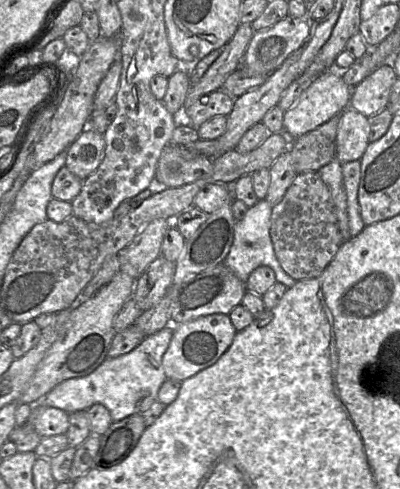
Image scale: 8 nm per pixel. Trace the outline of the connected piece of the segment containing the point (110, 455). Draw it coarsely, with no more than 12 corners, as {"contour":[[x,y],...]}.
{"contour":[[140,413],[112,421],[93,467],[122,463],[146,428]]}

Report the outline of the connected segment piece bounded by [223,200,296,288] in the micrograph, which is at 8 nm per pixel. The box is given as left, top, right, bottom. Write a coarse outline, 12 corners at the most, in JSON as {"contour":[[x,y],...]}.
{"contour":[[258,200],[235,221],[223,264],[243,283],[268,266],[288,288],[270,237],[273,206]]}

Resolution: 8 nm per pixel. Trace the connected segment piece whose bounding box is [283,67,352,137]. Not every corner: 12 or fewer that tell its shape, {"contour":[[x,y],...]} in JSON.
{"contour":[[329,69],[285,110],[299,137],[350,107],[352,88]]}

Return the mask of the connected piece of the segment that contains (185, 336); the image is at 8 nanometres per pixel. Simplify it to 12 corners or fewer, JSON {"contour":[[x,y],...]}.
{"contour":[[229,315],[173,325],[162,357],[179,382],[216,363],[237,333]]}

